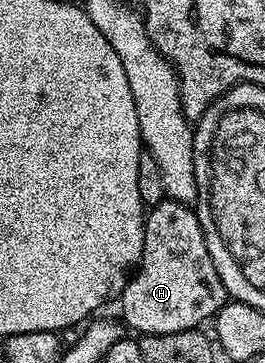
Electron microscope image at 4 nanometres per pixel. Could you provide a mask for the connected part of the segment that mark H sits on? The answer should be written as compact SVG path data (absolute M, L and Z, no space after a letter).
M165 200L159 202L156 206L151 207L147 211L144 219L144 243L142 244L142 256L134 271L134 276L129 277L127 284L124 286L124 291L118 295L118 303L120 302L120 314L123 325L129 331L135 332L137 335L143 336L146 334L169 334L170 332L182 332L189 329L190 322L188 322L188 314L208 314L208 316L215 316L218 311L224 307L225 302L229 301L226 288L222 284L222 280L218 276L218 268L214 268L214 260L210 260L210 252L206 248L206 236L202 232L202 224L198 220L195 209L191 205L182 202L173 202Z

